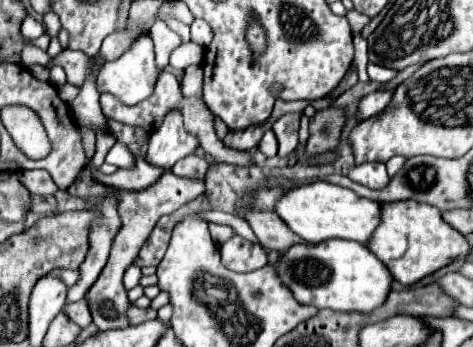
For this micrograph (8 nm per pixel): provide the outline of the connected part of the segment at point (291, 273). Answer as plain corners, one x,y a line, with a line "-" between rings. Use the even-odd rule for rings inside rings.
346,239
292,245
286,253
280,253
274,267
282,285
294,293
296,301
332,311
370,313
386,301
392,283
388,267
366,245

